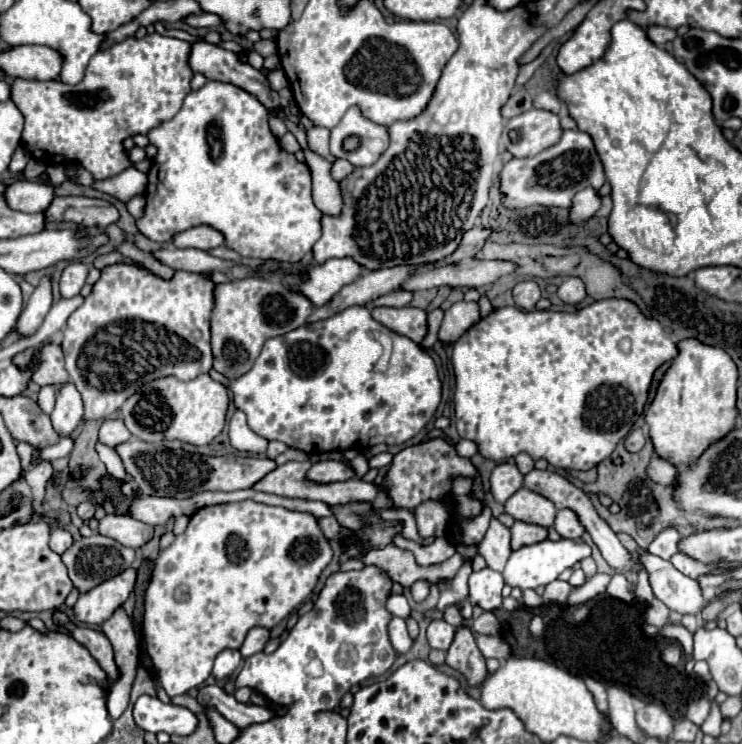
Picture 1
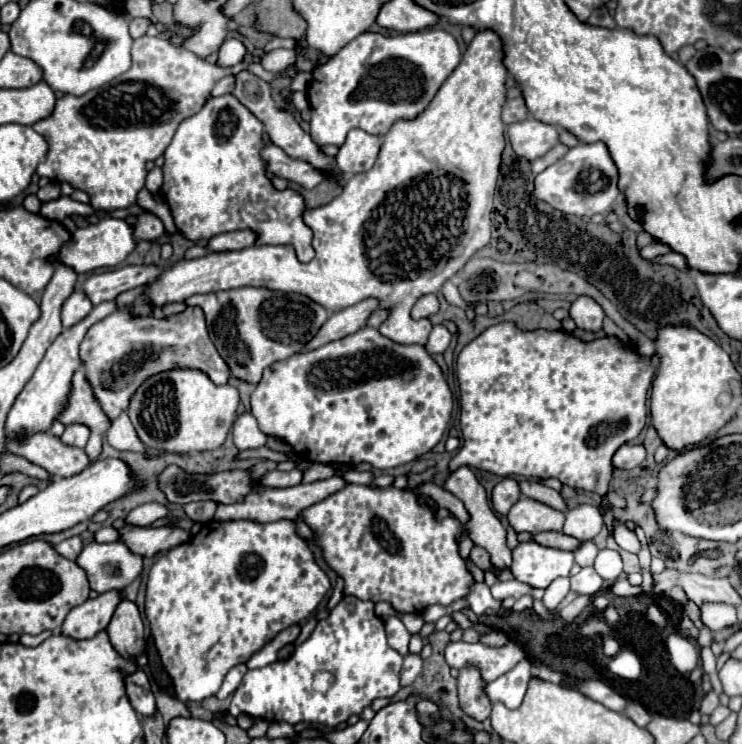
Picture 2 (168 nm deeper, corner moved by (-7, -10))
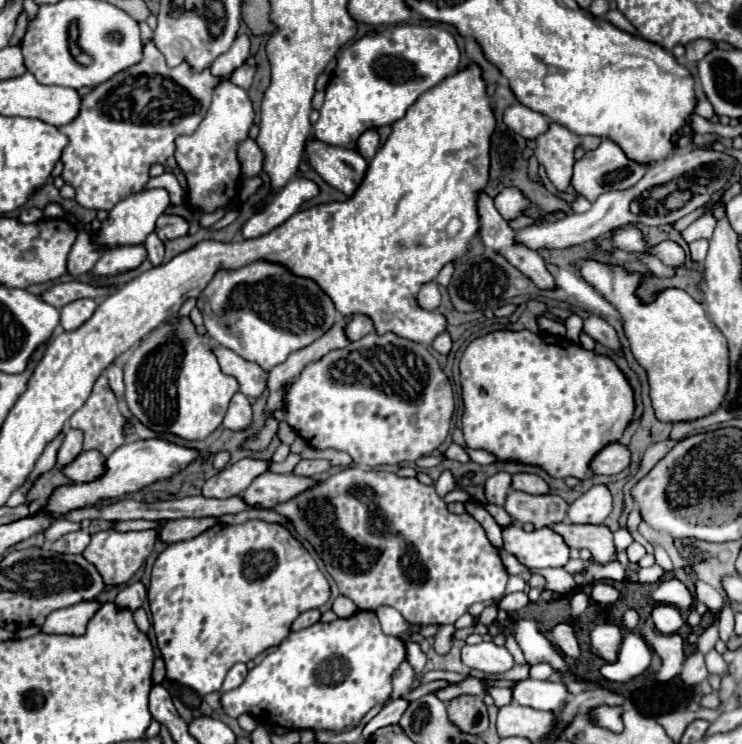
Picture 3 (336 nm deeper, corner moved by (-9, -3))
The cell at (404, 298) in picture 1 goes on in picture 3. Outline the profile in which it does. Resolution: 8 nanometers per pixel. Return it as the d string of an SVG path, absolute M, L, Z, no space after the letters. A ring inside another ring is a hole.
M434 281L426 283L420 289L420 293L418 293L418 305L422 309L428 309L428 311L434 311L440 305L440 291L438 291L438 285Z

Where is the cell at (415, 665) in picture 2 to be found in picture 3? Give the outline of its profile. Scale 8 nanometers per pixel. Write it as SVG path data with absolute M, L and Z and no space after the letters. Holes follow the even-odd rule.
M402 661L400 667L394 671L394 677L392 677L392 687L394 687L394 691L392 691L392 699L404 697L404 695L410 691L414 679L416 679L414 667L412 667L408 661Z

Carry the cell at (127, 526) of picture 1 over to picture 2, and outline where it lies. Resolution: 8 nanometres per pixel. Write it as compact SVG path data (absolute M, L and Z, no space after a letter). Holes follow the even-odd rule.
M128 526L128 528L120 530L120 536L132 552L136 552L140 556L156 556L164 550L184 544L190 538L190 532L176 528L176 526L162 526L162 528Z

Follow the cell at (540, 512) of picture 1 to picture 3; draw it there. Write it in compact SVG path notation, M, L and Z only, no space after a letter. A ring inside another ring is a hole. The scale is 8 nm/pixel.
M510 491L504 509L518 523L532 523L538 527L548 527L564 521L568 503L558 495L530 495L522 491Z

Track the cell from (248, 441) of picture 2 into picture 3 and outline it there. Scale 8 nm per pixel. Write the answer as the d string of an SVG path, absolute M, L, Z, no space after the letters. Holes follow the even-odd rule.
M236 393L230 401L230 407L228 407L228 413L226 413L222 425L230 431L246 431L250 427L250 423L252 423L250 401L246 395Z

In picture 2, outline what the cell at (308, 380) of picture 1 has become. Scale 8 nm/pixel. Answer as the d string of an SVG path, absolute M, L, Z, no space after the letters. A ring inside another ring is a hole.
M364 326L344 340L272 364L250 404L260 430L282 438L304 460L368 462L376 470L388 470L428 454L440 442L454 400L440 366L424 346L404 346Z

